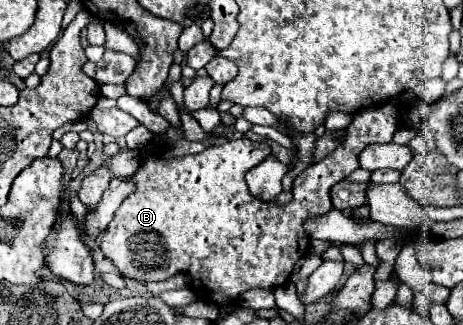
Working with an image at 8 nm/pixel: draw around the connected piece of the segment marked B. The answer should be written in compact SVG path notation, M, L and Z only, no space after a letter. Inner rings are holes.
M387 103L387 105L379 105L379 107L371 107L371 109L363 109L359 113L353 115L353 121L351 125L347 127L347 137L341 145L337 145L325 159L317 161L315 167L309 167L305 169L300 175L296 177L293 182L293 201L289 203L277 203L277 201L261 201L257 197L253 197L249 193L249 187L245 183L245 173L249 169L253 169L255 165L259 165L261 161L265 161L271 153L271 147L267 143L255 143L255 141L249 141L249 139L235 139L235 141L229 141L229 143L223 143L223 145L213 145L213 147L207 147L205 151L197 153L197 155L187 155L187 157L181 157L181 159L173 159L173 161L163 161L163 155L159 151L151 153L145 163L141 163L139 171L135 173L135 183L137 183L137 189L121 203L121 207L115 211L115 217L113 221L107 225L105 229L105 235L103 235L103 241L101 241L101 251L103 255L119 269L121 275L129 277L129 279L137 279L137 281L163 281L175 273L189 273L191 275L191 289L195 291L195 295L199 299L205 299L205 301L213 301L215 305L219 303L235 303L245 291L249 289L257 289L257 287L281 287L289 281L289 275L295 267L295 263L307 253L309 249L309 235L303 227L303 223L307 219L313 219L313 217L319 217L319 215L325 215L333 209L333 203L331 203L331 197L329 197L329 191L335 183L343 181L347 175L351 175L357 167L359 167L359 153L367 147L367 145L373 145L373 143L391 143L393 139L393 133L397 131L401 123L401 115L399 115L399 105L397 103Z

